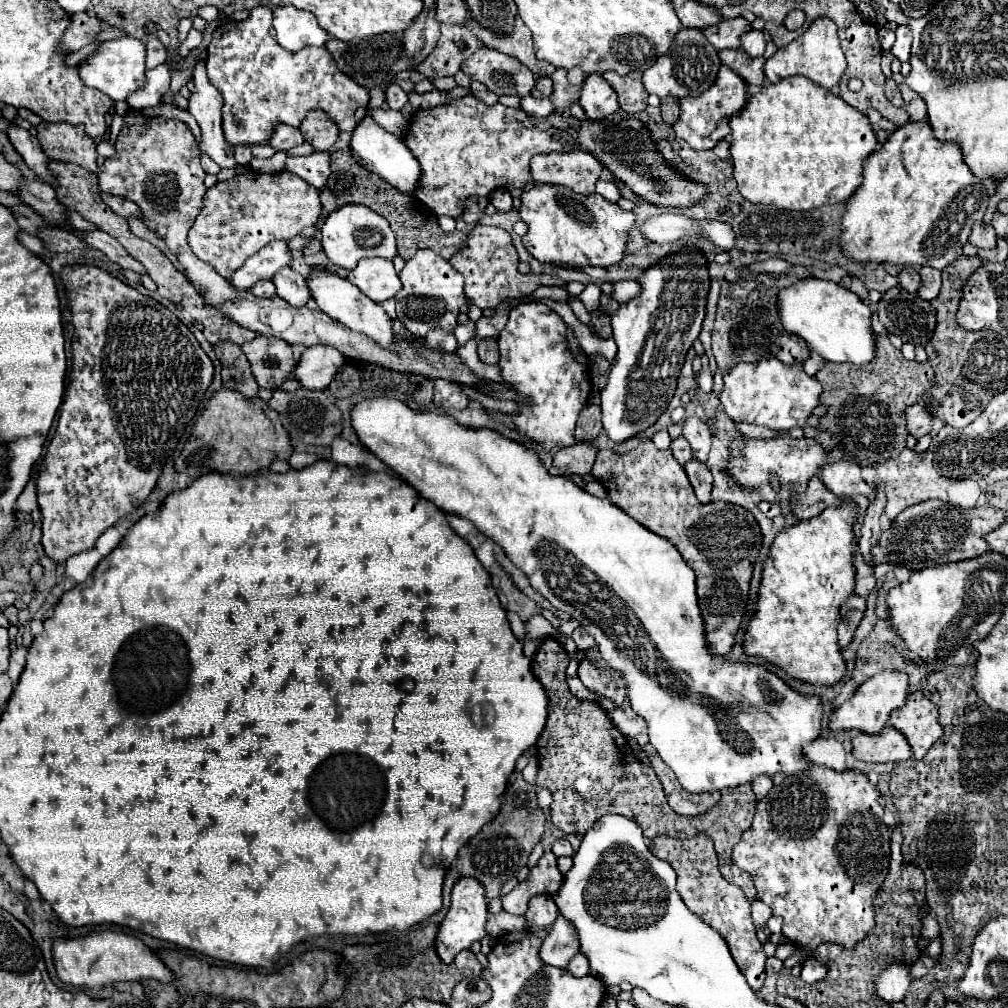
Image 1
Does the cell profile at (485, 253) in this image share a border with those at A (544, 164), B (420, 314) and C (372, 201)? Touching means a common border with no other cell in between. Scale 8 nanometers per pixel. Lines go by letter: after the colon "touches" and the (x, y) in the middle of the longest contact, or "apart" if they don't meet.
A: apart
B: touches (463, 279)
C: touches (460, 250)

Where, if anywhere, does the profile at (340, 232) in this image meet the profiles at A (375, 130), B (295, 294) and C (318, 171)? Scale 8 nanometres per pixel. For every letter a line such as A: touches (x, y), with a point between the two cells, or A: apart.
A: apart
B: apart
C: apart

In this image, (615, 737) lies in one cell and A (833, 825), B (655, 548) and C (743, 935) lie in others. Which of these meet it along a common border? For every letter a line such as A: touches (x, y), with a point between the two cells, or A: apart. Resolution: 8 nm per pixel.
A: touches (736, 863)
B: touches (736, 785)
C: touches (727, 880)

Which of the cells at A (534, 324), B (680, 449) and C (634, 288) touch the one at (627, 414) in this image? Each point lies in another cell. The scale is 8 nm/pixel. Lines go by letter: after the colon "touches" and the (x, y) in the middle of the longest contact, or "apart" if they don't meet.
A: touches (589, 377)
B: apart
C: touches (634, 296)

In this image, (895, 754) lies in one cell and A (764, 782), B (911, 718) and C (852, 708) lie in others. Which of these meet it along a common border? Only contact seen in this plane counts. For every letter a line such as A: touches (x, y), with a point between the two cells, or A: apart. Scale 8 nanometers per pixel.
A: apart
B: touches (903, 737)
C: touches (874, 733)

